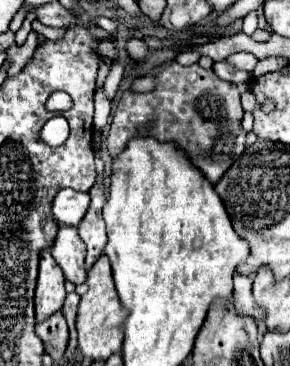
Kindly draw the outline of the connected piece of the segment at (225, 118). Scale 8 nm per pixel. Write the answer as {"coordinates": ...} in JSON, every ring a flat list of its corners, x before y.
{"coordinates":[[178,62,164,66,156,80,158,86,152,92,136,94,126,90,120,98,106,138,110,156,116,156,124,150,126,142,138,134,138,124,146,124,150,134,158,140,174,140,180,144,194,166,200,168,212,184,216,184,216,180,220,180,220,176,244,152,246,144,246,132,240,124,242,106,236,84,220,80,214,70,204,70,200,64,182,66]]}

